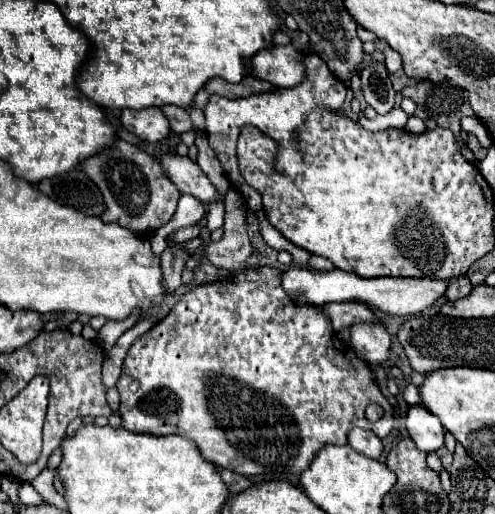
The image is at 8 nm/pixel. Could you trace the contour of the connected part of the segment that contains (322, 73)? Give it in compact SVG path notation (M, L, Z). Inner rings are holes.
M308 54L306 56L306 66L308 66L308 78L294 88L280 88L276 92L264 92L264 94L254 94L248 98L238 98L238 100L228 100L224 96L216 96L212 94L204 114L206 114L206 134L210 140L212 150L216 152L216 158L220 160L230 184L242 194L242 198L246 200L246 206L250 212L260 212L262 210L262 202L258 200L258 192L252 190L240 170L238 170L238 158L236 158L236 140L240 134L240 128L244 124L252 124L256 128L260 128L266 136L270 136L276 144L278 144L278 156L274 158L274 170L280 174L288 174L290 178L296 178L298 174L298 166L300 166L300 148L298 148L298 138L296 138L296 130L306 122L308 114L316 108L324 108L324 110L332 110L332 112L340 112L344 98L346 98L346 88L344 84L328 70L326 62L322 62L322 58L318 54Z

